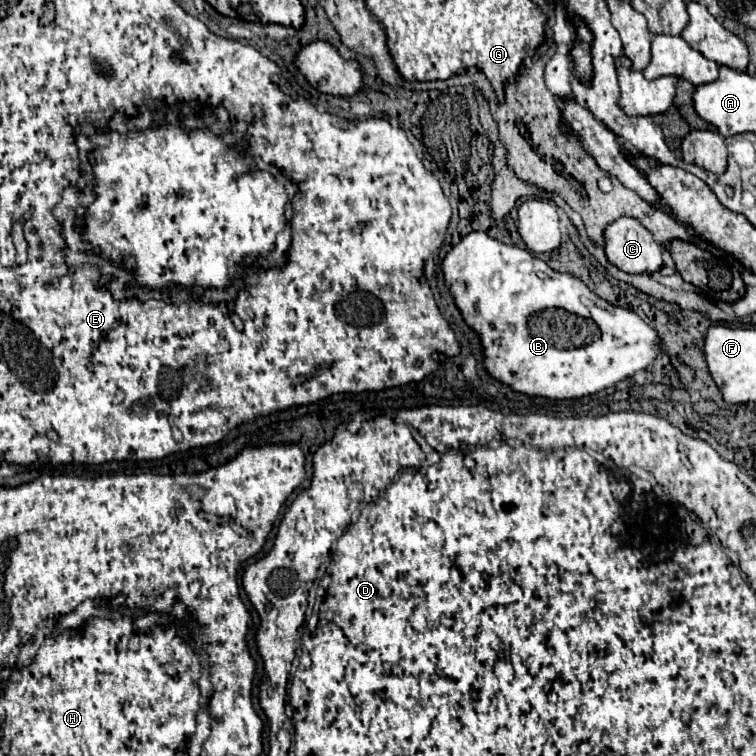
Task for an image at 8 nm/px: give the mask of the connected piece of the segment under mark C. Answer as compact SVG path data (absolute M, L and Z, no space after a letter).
M620 218L606 228L606 256L628 274L654 274L664 266L662 246L636 218Z

